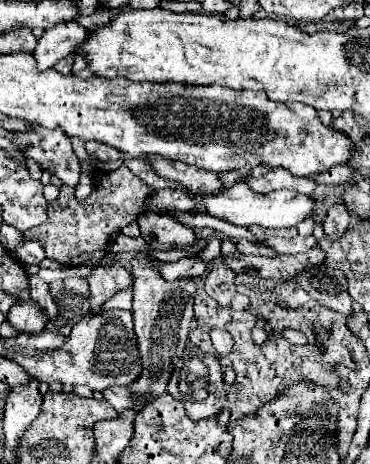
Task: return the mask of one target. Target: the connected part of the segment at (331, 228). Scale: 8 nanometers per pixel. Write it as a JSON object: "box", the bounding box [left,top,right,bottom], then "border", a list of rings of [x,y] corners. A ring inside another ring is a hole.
{"box":[323,205,351,239],"border":[[[333,205],[325,217],[323,229],[329,239],[339,239],[351,223],[351,215],[345,211],[345,205]]]}

